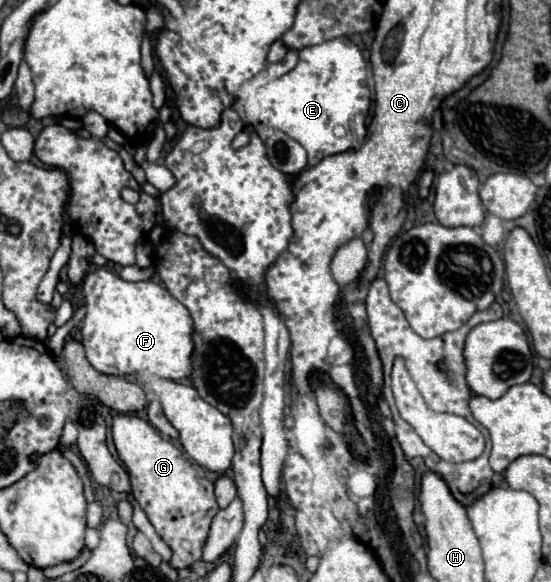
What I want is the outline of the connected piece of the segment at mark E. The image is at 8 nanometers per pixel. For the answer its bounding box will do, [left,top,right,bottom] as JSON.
[256,36,370,166]

